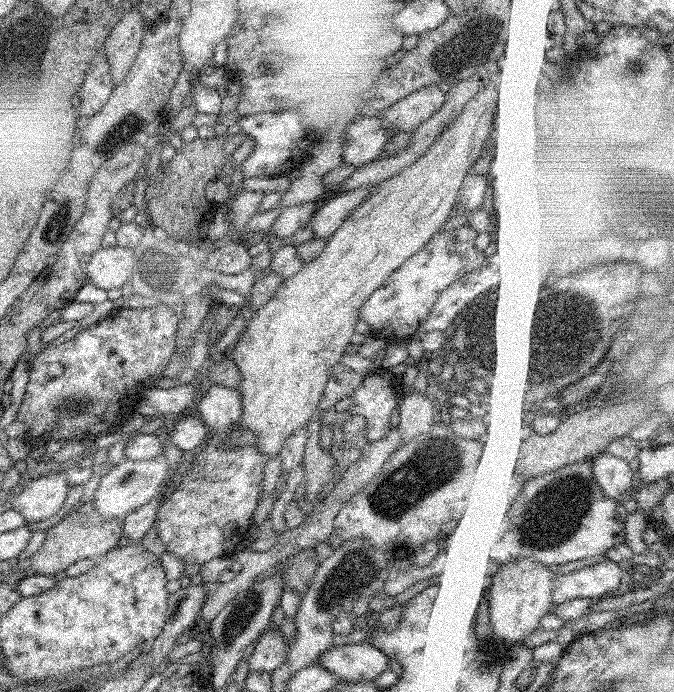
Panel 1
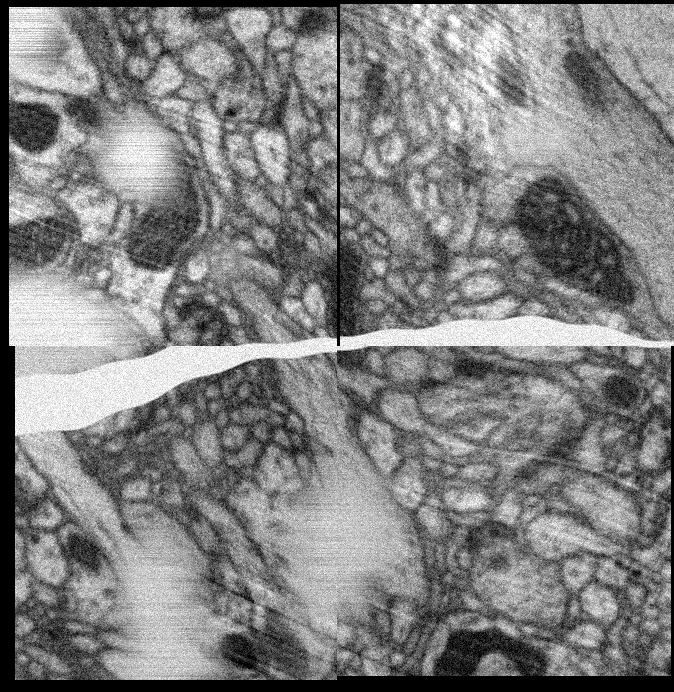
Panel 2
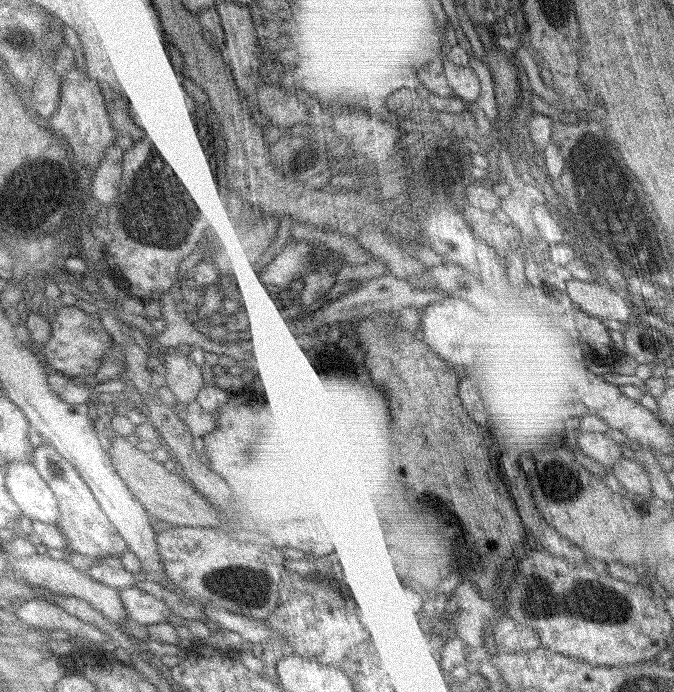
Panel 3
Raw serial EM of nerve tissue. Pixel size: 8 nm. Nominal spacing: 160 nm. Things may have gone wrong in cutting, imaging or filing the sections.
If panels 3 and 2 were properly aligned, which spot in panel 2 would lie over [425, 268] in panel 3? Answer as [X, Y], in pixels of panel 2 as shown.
[345, 363]

